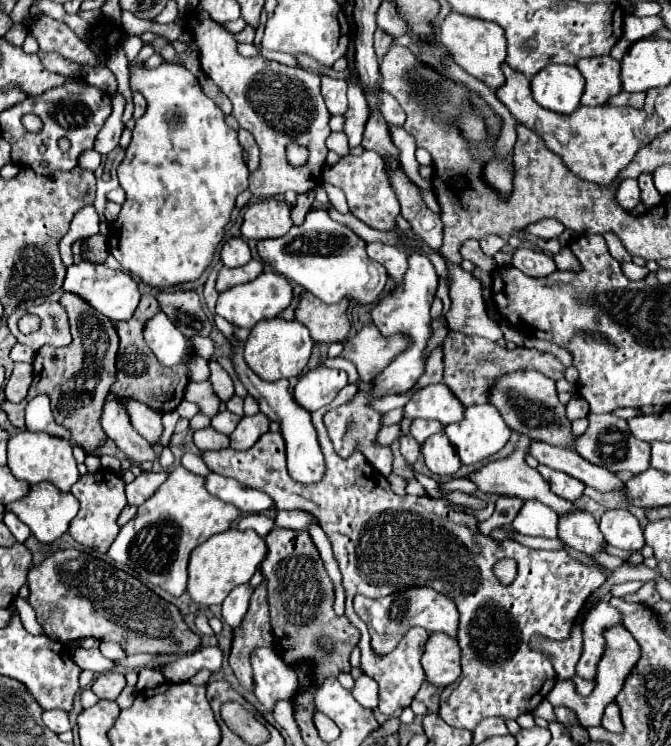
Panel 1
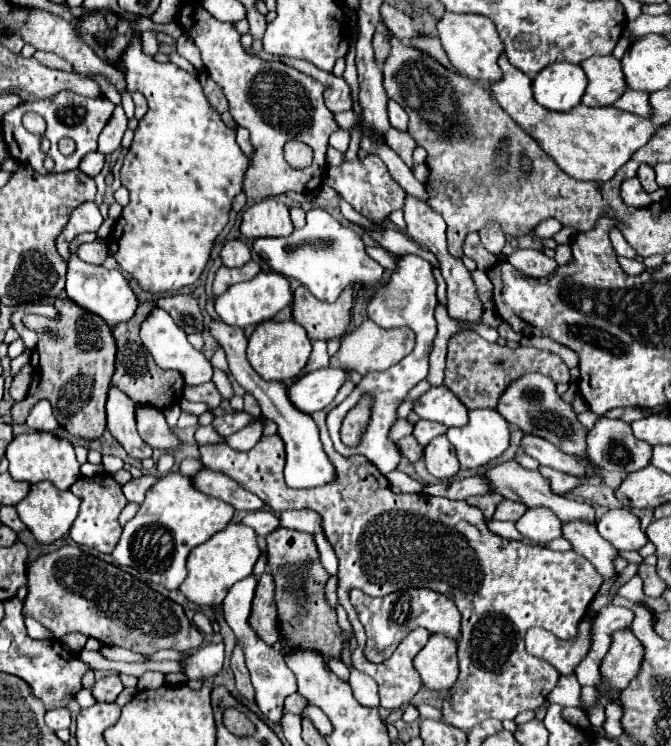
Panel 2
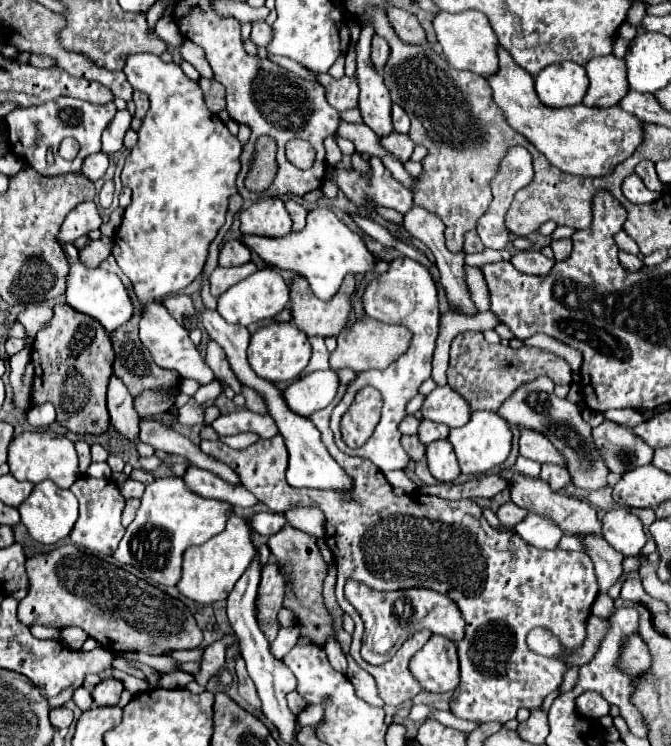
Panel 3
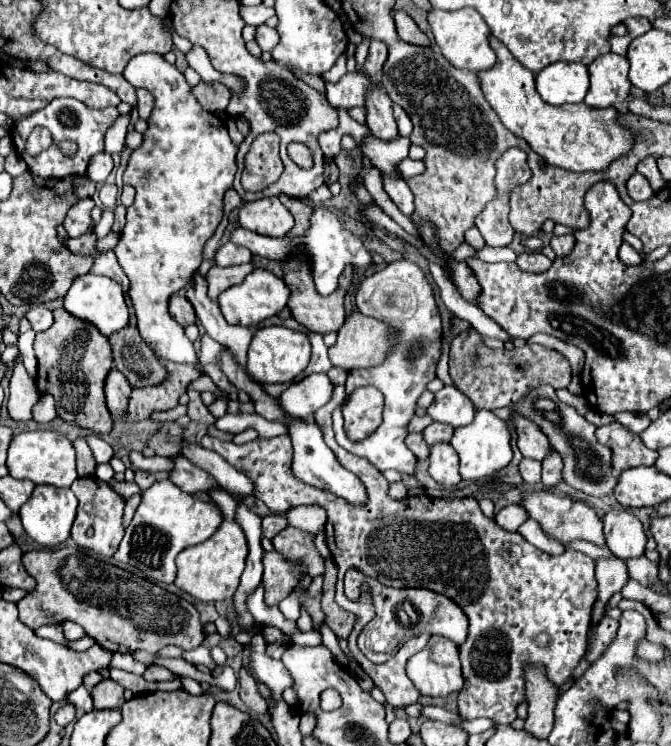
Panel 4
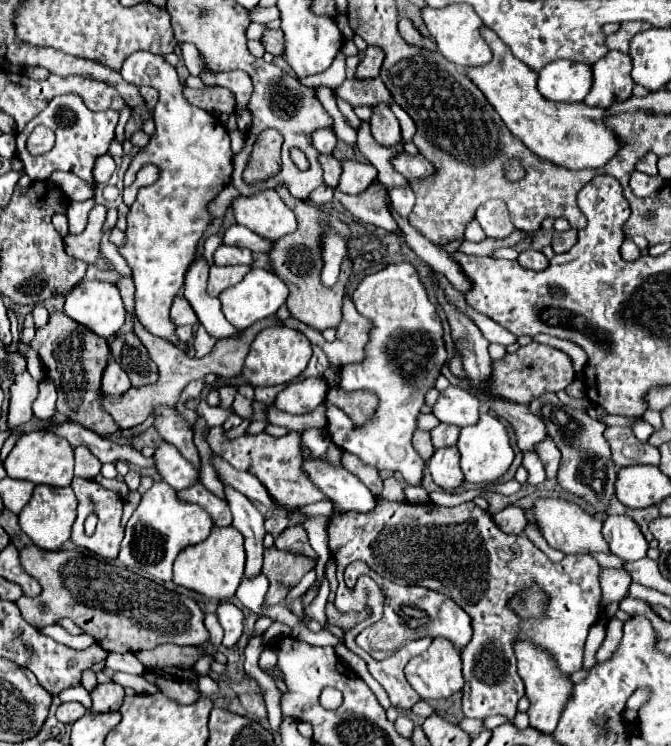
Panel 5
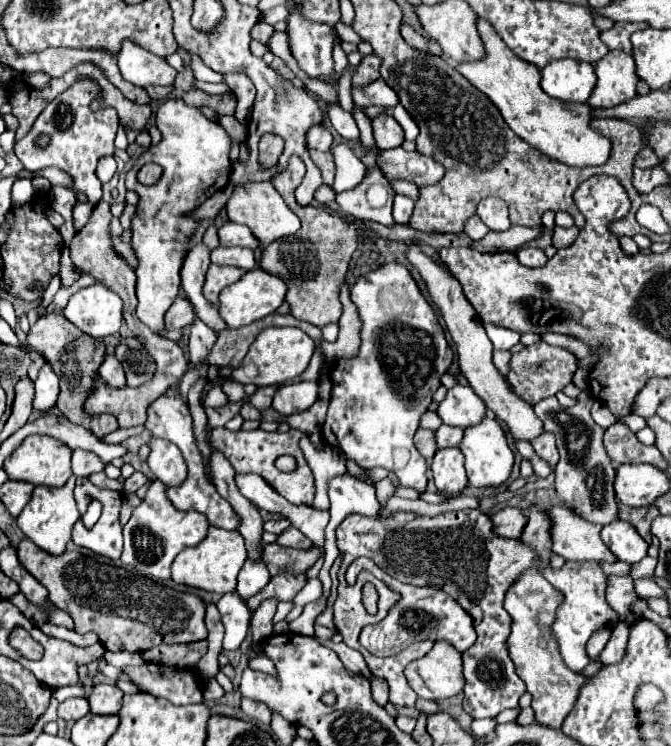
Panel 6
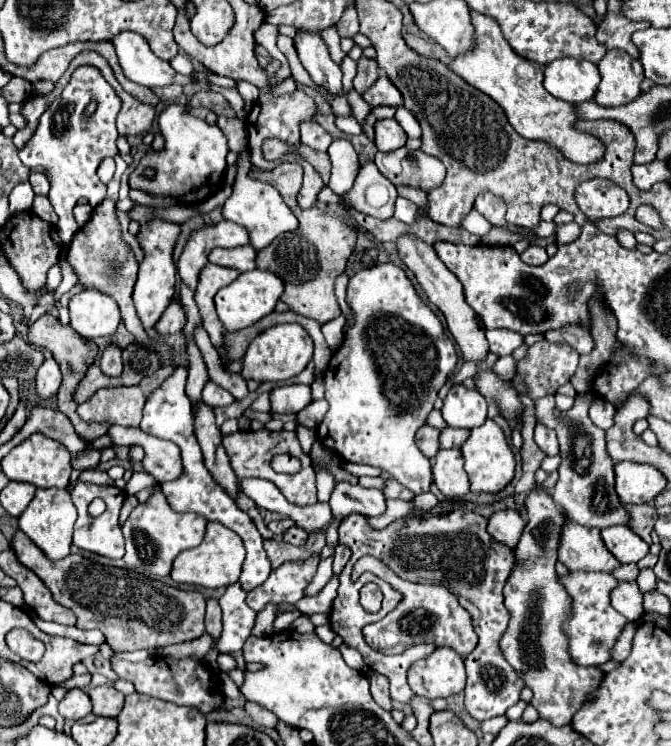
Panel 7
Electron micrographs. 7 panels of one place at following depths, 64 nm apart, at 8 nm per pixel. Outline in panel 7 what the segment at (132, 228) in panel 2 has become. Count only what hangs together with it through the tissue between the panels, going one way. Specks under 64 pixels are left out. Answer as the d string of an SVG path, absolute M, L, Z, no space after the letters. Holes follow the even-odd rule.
M120 32L114 36L112 44L116 48L124 74L136 84L154 88L170 86L170 82L178 86L194 86L198 82L196 76L178 74L166 60L154 56L146 40L142 40L142 36L136 32ZM170 104L158 118L162 136L166 138L166 150L148 152L136 170L130 174L130 186L142 188L152 194L176 196L180 204L198 204L220 188L220 178L226 168L226 136L218 126L208 126L204 120L186 114L186 106ZM152 168L154 176L146 178L144 170ZM206 186L206 192L200 192ZM152 220L146 226L140 226L138 242L144 248L144 260L140 262L138 270L138 282L134 286L134 306L138 312L138 318L142 320L144 328L154 328L158 318L164 314L164 310L170 304L170 298L176 292L176 266L172 262L172 250L178 238L178 224L168 224L164 220Z

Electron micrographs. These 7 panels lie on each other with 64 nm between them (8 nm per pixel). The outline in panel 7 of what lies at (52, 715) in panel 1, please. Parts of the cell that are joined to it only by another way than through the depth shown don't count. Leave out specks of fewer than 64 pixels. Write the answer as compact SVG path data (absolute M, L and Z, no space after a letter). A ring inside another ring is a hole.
M72 688L60 702L60 714L68 720L78 720L84 718L86 714L92 712L92 702L88 694L82 688Z

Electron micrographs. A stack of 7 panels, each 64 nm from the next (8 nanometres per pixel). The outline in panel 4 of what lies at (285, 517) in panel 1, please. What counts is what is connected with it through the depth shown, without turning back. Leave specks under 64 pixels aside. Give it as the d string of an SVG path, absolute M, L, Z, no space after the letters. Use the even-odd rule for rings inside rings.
M296 506L286 512L288 524L316 534L326 524L326 510L322 506Z

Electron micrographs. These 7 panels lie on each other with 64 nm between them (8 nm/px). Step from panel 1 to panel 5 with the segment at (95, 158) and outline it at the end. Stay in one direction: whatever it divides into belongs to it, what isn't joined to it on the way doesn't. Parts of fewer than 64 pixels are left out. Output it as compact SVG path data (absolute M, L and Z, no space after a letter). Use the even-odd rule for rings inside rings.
M100 156L98 158L98 164L94 166L94 178L98 180L98 184L106 184L110 180L110 176L114 174L116 170L116 162L112 156Z

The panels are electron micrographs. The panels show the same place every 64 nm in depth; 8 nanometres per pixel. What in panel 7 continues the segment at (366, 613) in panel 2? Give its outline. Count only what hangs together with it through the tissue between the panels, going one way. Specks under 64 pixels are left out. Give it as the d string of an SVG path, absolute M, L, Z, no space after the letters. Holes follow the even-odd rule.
M364 556L354 564L352 580L360 578L362 572L374 572L376 576L386 580L394 590L398 590L402 594L402 600L396 606L396 610L388 612L388 616L384 616L384 620L376 622L376 624L368 624L364 628L366 642L372 648L380 650L382 654L400 654L400 652L408 650L410 646L432 642L434 646L446 646L446 648L456 650L462 658L472 652L472 648L476 646L476 632L472 628L472 618L458 604L458 598L446 586L414 584L408 580L402 580L400 576L394 576L394 572L390 572L390 568L386 568L386 564L382 564L382 560L378 560L374 556Z

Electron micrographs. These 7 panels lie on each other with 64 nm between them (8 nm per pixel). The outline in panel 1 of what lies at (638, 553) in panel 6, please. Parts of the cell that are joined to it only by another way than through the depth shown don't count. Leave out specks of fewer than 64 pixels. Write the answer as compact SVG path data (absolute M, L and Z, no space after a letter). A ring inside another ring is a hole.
M606 510L600 520L600 532L614 548L636 552L646 544L636 516L628 510Z

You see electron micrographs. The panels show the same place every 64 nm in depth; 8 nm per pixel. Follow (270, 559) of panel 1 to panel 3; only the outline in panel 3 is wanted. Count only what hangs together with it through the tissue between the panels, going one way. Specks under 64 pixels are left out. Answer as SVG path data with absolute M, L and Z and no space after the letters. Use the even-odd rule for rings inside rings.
M284 526L280 532L276 532L274 536L268 538L268 546L270 546L270 552L272 552L272 558L278 560L278 564L282 568L286 568L286 580L288 580L288 590L286 590L286 598L284 598L284 606L292 608L296 612L296 620L304 624L304 630L302 634L304 636L310 636L316 644L324 644L324 640L328 636L332 636L332 628L330 628L330 614L328 610L324 608L324 602L322 602L322 582L326 578L326 570L328 570L328 564L324 562L322 554L320 554L320 548L316 544L316 538L306 534L306 532L300 532L296 528L290 528L290 526Z

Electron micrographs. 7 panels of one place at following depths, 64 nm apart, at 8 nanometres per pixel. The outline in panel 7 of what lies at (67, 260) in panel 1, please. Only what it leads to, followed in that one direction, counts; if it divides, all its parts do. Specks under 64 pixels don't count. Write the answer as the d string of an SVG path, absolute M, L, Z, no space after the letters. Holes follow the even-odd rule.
M76 204L76 208L74 208L74 218L76 218L76 222L78 222L80 226L86 224L86 220L90 218L90 214L92 214L92 206L90 206L90 204Z

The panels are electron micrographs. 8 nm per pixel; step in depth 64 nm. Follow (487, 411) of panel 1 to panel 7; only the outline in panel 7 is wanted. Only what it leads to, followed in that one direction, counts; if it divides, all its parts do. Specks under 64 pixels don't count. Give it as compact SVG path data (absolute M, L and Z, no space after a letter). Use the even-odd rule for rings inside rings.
M490 418L482 426L470 430L470 438L462 446L462 454L464 454L464 460L466 460L464 468L468 472L472 492L490 492L490 494L496 494L496 492L504 490L510 484L510 480L514 478L514 468L516 468L514 454L512 454L508 442L504 438L504 432Z

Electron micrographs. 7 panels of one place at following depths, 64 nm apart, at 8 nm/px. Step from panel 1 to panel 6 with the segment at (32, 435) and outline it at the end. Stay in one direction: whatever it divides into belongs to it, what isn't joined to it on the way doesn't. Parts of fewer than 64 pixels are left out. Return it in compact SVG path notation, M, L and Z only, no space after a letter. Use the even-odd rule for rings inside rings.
M28 436L6 460L4 460L4 472L12 480L24 480L34 486L64 486L66 480L72 476L70 468L70 456L72 450L50 436Z

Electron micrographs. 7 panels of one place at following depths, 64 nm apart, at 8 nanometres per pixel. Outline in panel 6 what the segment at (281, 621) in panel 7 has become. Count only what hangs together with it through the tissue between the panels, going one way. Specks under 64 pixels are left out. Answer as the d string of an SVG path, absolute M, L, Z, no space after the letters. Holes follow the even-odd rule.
M312 578L308 580L308 584L298 592L296 600L294 600L294 608L290 610L290 614L286 616L286 622L292 622L296 620L296 616L302 614L302 606L306 606L308 602L316 602L322 594L322 582L318 578Z

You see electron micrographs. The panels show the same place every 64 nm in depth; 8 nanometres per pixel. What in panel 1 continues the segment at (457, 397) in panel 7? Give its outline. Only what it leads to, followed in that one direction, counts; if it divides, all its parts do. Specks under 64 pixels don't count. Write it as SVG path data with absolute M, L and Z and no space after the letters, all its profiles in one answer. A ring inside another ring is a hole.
M430 384L410 398L410 402L404 406L404 416L438 420L446 426L462 420L464 410L466 408L462 402L450 392L446 384Z

